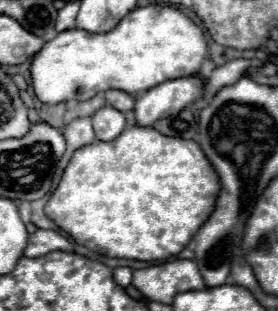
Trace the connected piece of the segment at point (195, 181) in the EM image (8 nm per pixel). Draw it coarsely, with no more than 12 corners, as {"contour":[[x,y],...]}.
{"contour":[[130,126],[74,152],[46,216],[92,252],[176,256],[218,176]]}

